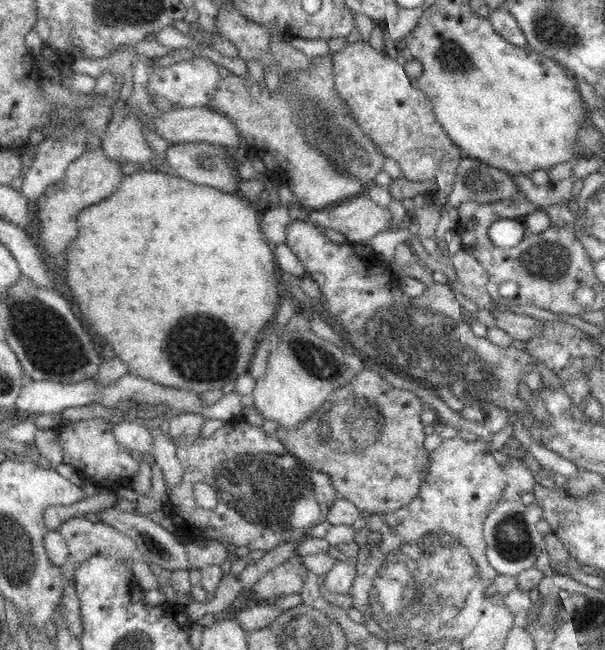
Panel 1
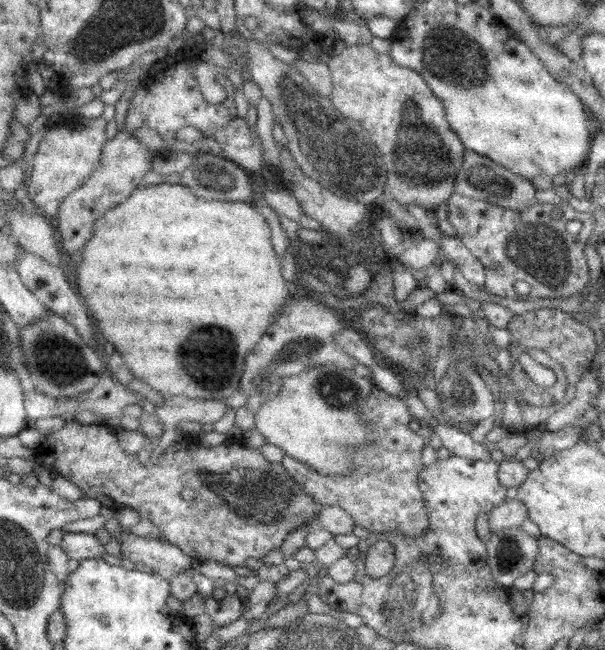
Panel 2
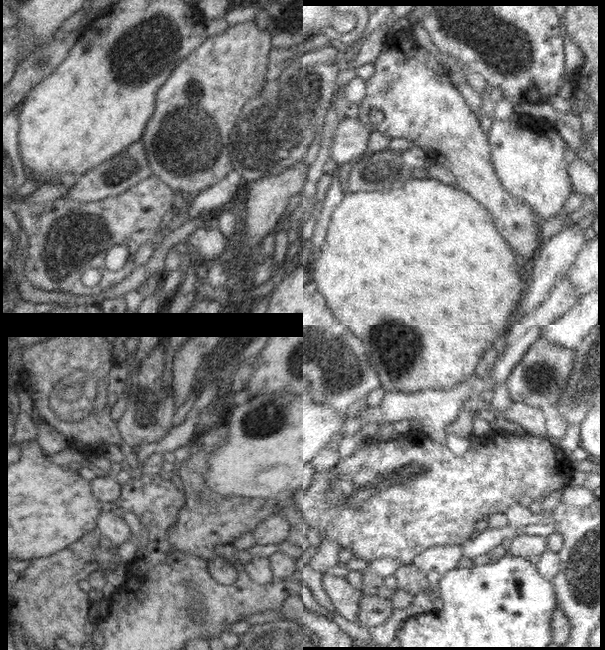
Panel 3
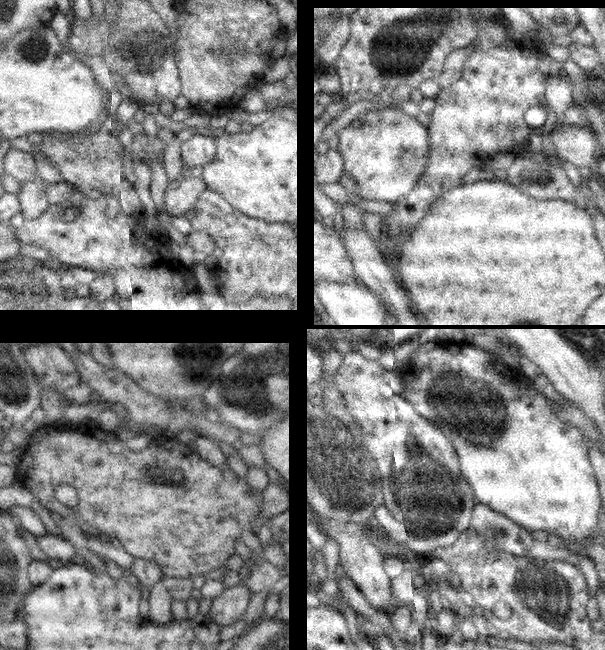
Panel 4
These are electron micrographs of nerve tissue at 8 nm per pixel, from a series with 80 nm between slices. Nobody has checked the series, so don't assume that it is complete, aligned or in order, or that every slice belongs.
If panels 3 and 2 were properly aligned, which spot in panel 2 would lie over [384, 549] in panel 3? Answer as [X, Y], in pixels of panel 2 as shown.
[215, 554]

